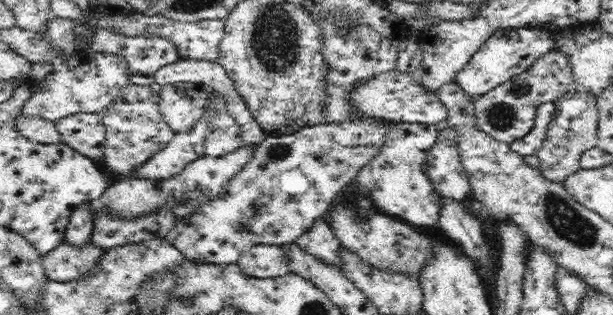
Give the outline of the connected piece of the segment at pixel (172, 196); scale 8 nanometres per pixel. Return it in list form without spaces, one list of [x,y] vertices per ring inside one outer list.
[[[242,147],[234,153],[216,157],[204,156],[189,163],[178,175],[168,179],[148,179],[148,178],[124,178],[119,182],[110,184],[104,192],[104,197],[98,204],[106,204],[113,213],[117,215],[142,215],[148,211],[154,211],[156,207],[171,207],[178,217],[184,213],[190,215],[196,207],[201,204],[208,205],[220,193],[224,184],[250,159],[251,150]]]

